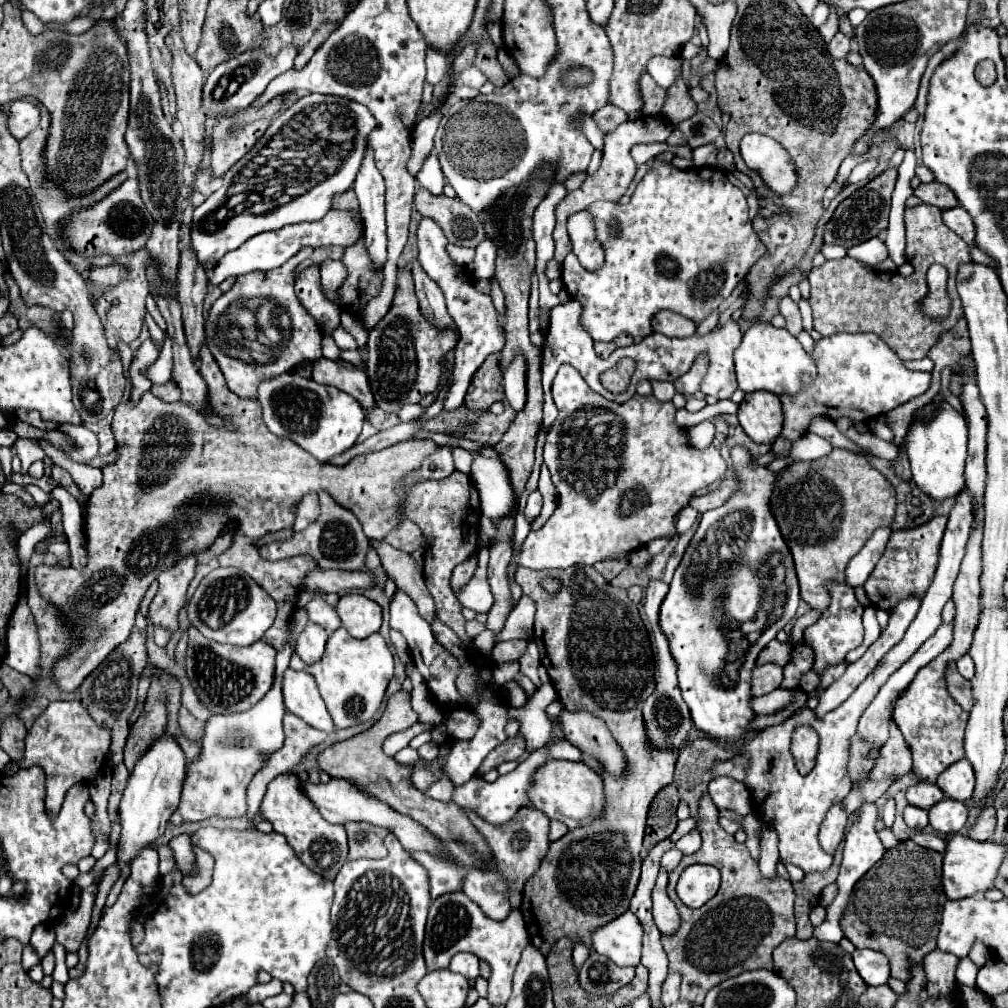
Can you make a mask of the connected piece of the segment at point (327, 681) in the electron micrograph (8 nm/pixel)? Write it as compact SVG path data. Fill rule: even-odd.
M337 629L327 641L321 661L305 665L299 661L299 657L293 657L291 667L303 669L315 677L315 683L329 709L329 715L333 717L335 727L345 729L357 723L365 723L377 713L387 683L393 677L393 655L379 633L373 633L365 639L353 639L345 629Z

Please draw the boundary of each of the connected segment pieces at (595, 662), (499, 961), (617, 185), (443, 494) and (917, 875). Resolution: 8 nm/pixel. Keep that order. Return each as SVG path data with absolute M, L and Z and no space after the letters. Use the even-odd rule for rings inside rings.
M569 567L561 571L517 571L517 583L523 589L523 595L531 597L537 605L535 615L535 637L533 641L539 647L541 663L545 665L553 687L557 689L563 705L569 711L591 711L599 715L613 739L625 753L627 771L623 775L605 775L605 807L603 815L595 819L595 823L587 827L577 827L569 831L559 841L553 841L547 857L543 859L539 871L525 883L523 891L523 907L525 901L531 905L531 913L541 925L541 937L571 937L573 941L581 937L591 947L591 931L613 921L621 913L629 909L631 895L635 893L639 871L641 871L641 841L645 831L645 819L649 805L657 791L669 783L673 783L673 771L677 763L679 751L665 751L651 757L651 745L647 745L647 731L643 727L643 701L653 693L655 687L655 661L651 651L649 633L639 617L637 605L629 601L627 591L619 587L609 587L601 573L595 567ZM543 577L557 577L563 581L563 589L557 595L547 595L539 587Z
M465 893L441 895L431 903L425 929L425 945L423 945L427 969L429 971L445 969L451 957L458 952L475 953L479 959L485 959L491 965L491 975L487 980L489 1001L501 1003L509 999L513 971L525 945L527 945L527 931L521 911L513 909L505 921L493 921L487 919L483 911L471 899L467 899Z
M643 115L635 121L625 121L621 123L615 131L607 133L605 135L605 147L603 147L603 159L601 159L601 165L597 169L595 175L587 177L585 183L575 189L575 191L569 191L567 197L557 205L557 227L555 227L555 259L561 263L565 259L565 255L571 251L571 239L567 235L567 219L589 207L593 201L601 199L601 201L611 201L611 203L619 203L619 199L625 195L627 187L631 185L635 173L637 173L637 163L631 159L631 147L637 145L637 143L657 143L657 141L667 141L669 135L673 133L673 125L663 117L663 115Z
M455 471L451 477L441 479L441 481L425 481L425 483L417 483L413 487L413 495L409 501L409 511L411 511L411 521L415 525L421 527L421 531L425 535L433 535L435 541L431 543L431 547L425 551L425 583L429 587L429 593L435 599L435 607L437 607L437 617L443 625L451 627L457 637L469 645L467 641L467 633L465 633L465 619L461 615L461 603L457 601L453 589L451 589L451 573L453 569L465 561L471 553L477 551L479 547L479 535L477 535L477 527L479 527L479 497L477 497L477 489L473 487L471 479L459 471Z
M899 845L897 851L887 851L883 859L869 869L863 879L855 885L851 901L841 917L841 929L845 937L857 949L875 949L889 957L891 977L907 981L911 979L911 963L923 963L923 957L937 947L937 931L941 923L943 903L947 901L941 883L941 861L943 855L937 851L905 851L905 845Z

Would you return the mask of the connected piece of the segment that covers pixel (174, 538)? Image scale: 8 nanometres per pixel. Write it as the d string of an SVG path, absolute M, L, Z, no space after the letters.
M203 345L201 347L201 375L205 383L209 385L209 407L217 411L225 427L217 429L211 427L203 415L199 415L193 407L185 407L183 403L165 403L161 399L155 399L151 391L147 391L137 405L131 401L121 403L113 417L113 433L117 439L119 449L119 461L103 467L103 485L95 489L87 501L87 517L83 525L85 533L85 551L87 551L87 565L83 569L57 569L51 565L39 565L35 569L37 577L37 589L39 595L55 605L61 613L61 619L73 629L73 635L77 637L79 645L73 647L69 653L65 653L55 665L53 676L61 691L71 693L77 689L83 679L121 643L127 641L135 615L139 609L139 603L149 589L149 585L159 577L161 571L169 569L179 561L181 557L189 553L201 553L205 551L211 541L215 541L221 533L221 529L229 521L239 523L239 535L235 537L231 549L227 549L219 563L221 567L237 567L243 573L247 573L263 591L267 591L269 597L277 601L277 619L273 627L265 633L263 641L267 641L277 651L285 645L287 625L289 617L295 611L295 601L299 595L299 583L307 575L307 571L317 569L315 561L307 555L275 561L273 565L257 555L257 547L253 545L255 539L269 531L277 531L283 527L293 525L293 505L309 491L327 491L331 497L345 509L353 511L359 519L365 535L369 539L381 541L401 519L397 517L397 495L395 495L395 483L403 479L407 473L419 467L419 463L431 455L437 445L431 439L411 439L401 441L393 447L355 457L349 465L333 467L319 463L311 453L303 451L299 445L295 445L291 439L275 437L271 431L267 431L263 419L261 419L261 407L257 399L243 399L229 391L225 377L221 369L217 367L217 361L213 359L211 351Z

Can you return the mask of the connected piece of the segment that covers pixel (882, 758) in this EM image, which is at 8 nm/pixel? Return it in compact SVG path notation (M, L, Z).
M891 717L889 723L889 739L880 750L879 758L869 779L883 779L883 777L893 777L897 780L905 773L911 771L911 749L907 747L903 733L899 731L897 723Z

